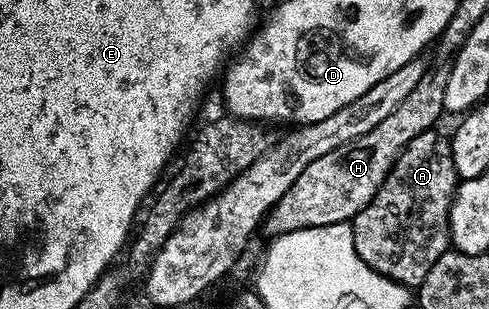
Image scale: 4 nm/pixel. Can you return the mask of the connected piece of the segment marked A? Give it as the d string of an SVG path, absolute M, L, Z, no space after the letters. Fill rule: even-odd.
M436 128L424 129L407 143L371 203L351 222L359 259L410 291L416 290L427 279L427 271L446 256L447 229L443 222L459 184L450 138L437 132ZM373 223L379 229L373 229Z

